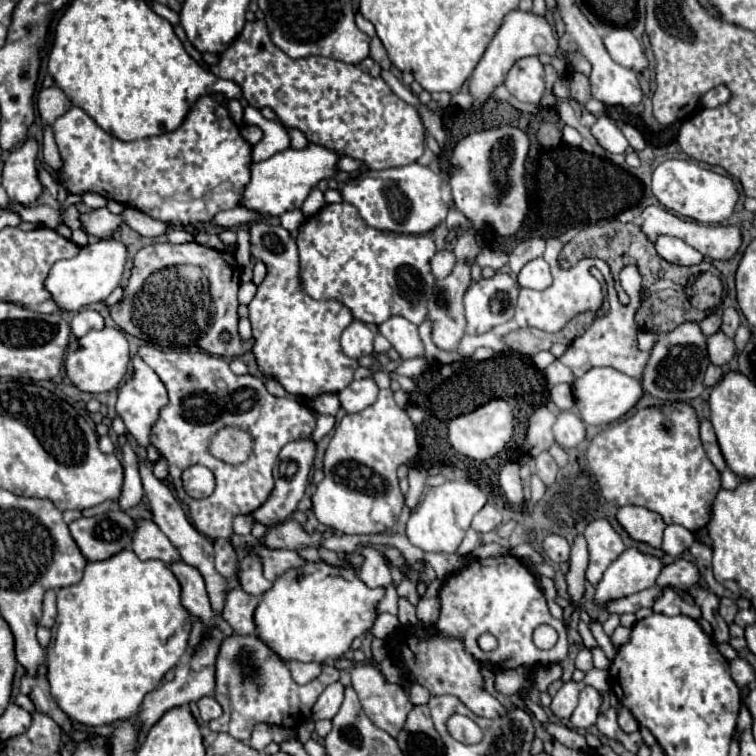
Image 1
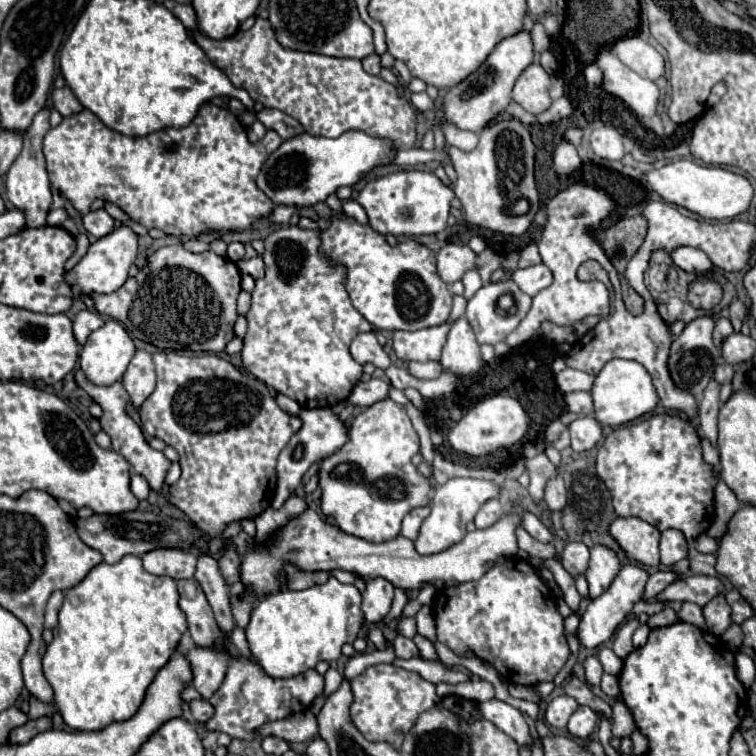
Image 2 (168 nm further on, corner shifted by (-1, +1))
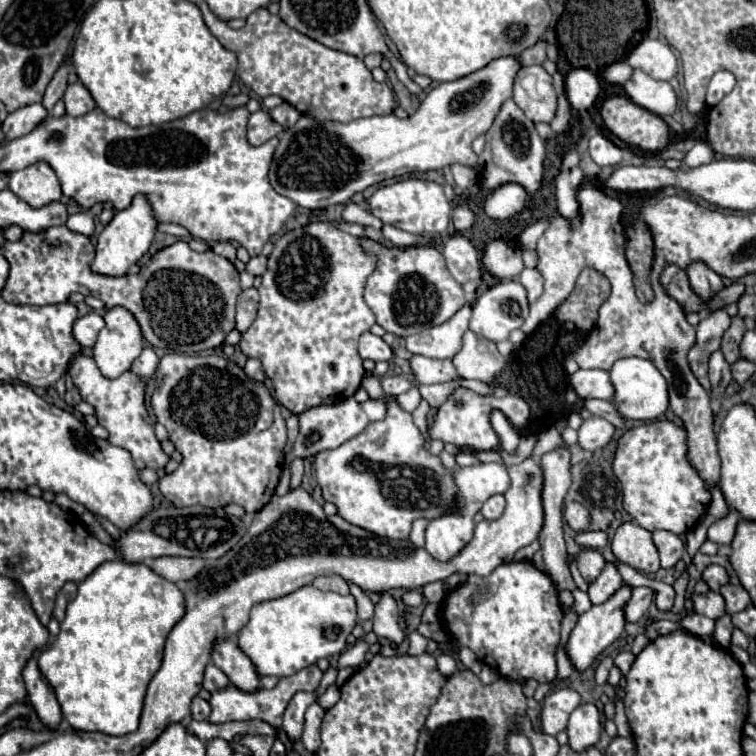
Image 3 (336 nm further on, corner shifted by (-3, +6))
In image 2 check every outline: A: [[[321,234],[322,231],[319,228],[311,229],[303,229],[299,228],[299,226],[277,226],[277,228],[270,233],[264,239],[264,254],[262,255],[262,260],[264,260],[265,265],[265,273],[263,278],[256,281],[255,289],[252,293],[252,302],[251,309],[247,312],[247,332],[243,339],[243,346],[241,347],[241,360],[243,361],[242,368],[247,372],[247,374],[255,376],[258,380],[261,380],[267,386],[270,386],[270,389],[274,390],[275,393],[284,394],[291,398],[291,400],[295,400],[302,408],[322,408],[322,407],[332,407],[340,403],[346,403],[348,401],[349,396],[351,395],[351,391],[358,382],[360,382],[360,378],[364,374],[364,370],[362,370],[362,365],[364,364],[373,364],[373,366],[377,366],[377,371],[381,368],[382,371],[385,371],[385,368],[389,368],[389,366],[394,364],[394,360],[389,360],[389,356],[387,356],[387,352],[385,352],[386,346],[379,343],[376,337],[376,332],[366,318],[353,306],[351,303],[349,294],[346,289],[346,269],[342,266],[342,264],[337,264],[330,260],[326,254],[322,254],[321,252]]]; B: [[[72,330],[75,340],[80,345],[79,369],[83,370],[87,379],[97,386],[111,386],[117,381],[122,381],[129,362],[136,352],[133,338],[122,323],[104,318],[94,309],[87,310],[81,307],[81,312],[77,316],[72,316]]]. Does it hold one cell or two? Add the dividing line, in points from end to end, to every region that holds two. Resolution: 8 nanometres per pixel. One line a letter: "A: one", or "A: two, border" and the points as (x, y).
A: two, border (374, 331), (369, 330), (359, 333), (349, 344), (351, 355), (362, 364)
B: two, border (105, 318), (102, 325), (80, 347)

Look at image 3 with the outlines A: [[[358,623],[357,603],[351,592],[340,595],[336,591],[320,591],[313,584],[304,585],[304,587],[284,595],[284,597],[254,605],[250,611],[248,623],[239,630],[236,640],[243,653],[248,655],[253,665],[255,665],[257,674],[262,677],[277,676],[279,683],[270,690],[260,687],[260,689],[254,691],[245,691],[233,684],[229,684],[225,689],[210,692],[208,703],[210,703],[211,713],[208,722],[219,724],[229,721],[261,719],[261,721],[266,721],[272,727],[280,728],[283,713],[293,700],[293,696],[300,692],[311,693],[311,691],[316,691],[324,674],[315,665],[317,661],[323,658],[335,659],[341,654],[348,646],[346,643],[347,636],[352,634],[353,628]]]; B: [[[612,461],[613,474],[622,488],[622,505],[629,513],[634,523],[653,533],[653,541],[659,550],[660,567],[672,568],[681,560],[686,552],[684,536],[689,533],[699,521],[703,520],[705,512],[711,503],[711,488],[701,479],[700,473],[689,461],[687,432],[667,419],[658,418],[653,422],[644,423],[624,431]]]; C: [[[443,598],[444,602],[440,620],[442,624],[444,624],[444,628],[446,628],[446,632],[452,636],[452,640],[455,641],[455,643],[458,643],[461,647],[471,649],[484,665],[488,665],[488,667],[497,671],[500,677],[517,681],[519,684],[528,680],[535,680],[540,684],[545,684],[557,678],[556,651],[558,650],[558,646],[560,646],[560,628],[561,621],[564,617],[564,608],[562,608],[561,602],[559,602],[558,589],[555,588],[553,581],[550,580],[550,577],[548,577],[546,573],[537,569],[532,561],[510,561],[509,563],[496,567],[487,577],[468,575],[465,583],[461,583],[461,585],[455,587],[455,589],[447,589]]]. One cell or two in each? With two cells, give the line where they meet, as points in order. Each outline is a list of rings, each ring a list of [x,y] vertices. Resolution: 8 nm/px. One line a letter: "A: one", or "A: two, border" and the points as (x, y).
A: two, border (314, 664), (296, 672), (279, 678)
B: two, border (652, 531), (662, 528), (683, 537)
C: one

